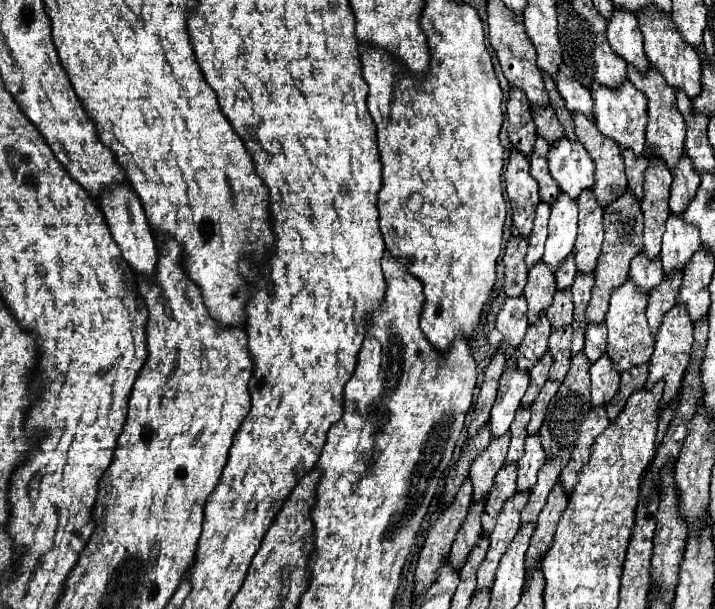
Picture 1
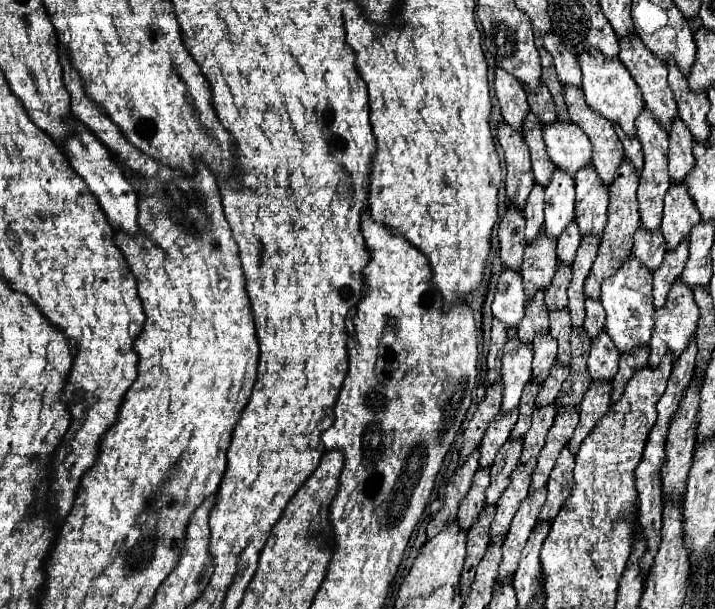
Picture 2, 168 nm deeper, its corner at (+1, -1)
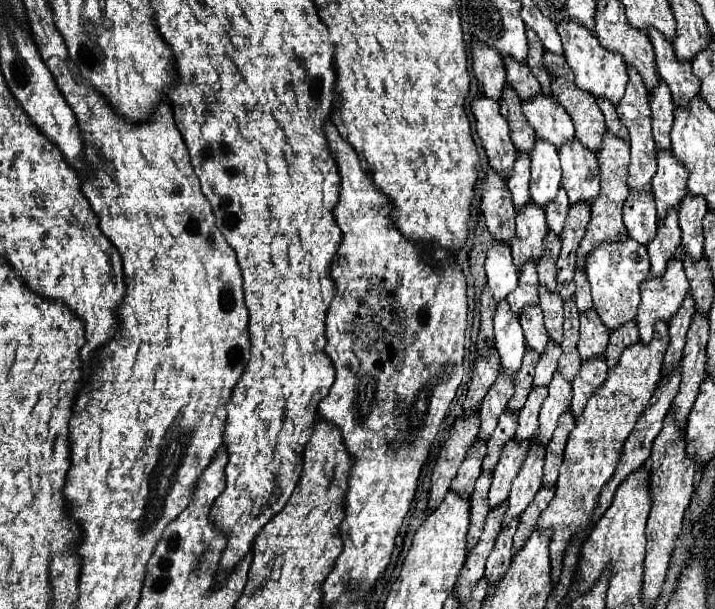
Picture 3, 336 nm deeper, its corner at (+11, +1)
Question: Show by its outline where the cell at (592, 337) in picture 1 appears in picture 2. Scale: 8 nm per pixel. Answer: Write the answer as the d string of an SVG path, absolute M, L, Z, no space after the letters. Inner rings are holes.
M591 298L585 300L585 332L591 340L597 338L597 334L601 334L605 330L605 310L601 306L601 302L595 302Z

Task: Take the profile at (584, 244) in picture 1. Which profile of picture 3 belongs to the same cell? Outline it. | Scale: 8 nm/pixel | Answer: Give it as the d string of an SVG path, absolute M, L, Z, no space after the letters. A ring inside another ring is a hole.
M577 138L559 148L563 180L561 186L569 194L569 202L585 200L591 204L599 194L599 164L595 152L589 152Z

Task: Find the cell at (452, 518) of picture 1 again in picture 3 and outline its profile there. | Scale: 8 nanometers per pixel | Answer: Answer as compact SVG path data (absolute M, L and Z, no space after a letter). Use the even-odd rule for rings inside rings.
M473 410L471 414L463 414L455 420L455 424L449 430L449 438L443 444L439 458L433 466L433 474L431 474L431 492L429 492L429 508L435 510L441 502L443 496L449 490L451 480L457 474L459 464L463 462L467 450L471 448L473 440L479 434L479 416L477 410Z

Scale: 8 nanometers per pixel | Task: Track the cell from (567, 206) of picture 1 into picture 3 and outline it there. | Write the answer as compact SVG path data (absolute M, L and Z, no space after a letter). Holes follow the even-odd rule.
M535 136L535 146L529 152L529 158L531 158L531 182L529 182L531 200L545 208L547 202L551 202L557 196L557 190L561 186L559 154L557 148L553 148L553 144L547 144L547 140Z

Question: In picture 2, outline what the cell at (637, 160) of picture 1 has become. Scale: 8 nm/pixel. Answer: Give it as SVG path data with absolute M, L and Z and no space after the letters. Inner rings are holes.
M615 126L615 132L617 132L617 136L619 136L619 140L621 140L623 148L625 148L625 158L631 160L631 164L637 170L637 174L641 174L641 170L643 170L643 150L641 150L639 140L629 138L627 134L623 134L623 130L619 126Z

